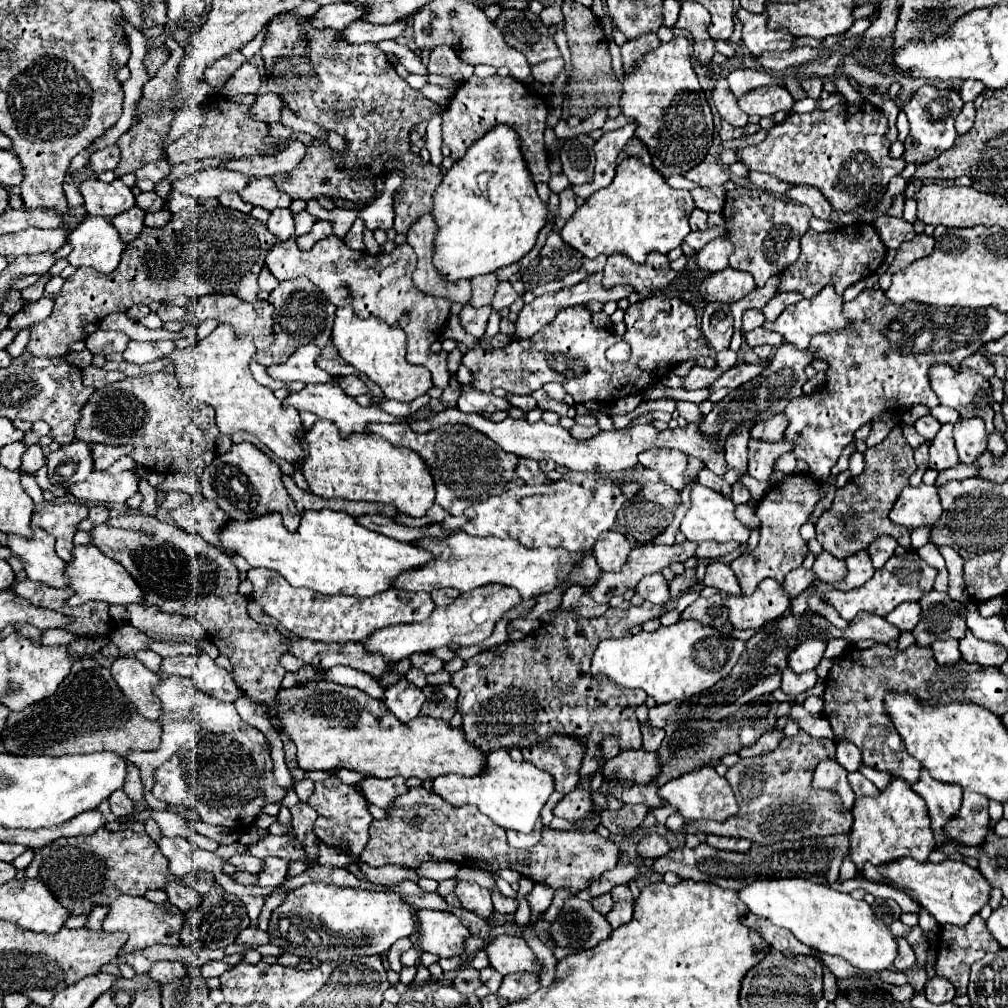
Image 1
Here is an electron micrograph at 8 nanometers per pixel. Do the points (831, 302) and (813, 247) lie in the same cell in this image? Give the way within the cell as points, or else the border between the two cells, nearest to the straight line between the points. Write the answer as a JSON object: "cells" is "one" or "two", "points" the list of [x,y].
{"cells":"two","points":[[804,298],[809,299],[816,296],[827,284],[832,283],[835,290],[842,294]]}

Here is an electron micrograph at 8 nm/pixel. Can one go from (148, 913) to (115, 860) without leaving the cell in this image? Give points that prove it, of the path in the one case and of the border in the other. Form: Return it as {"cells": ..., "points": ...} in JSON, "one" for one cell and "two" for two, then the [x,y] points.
{"cells":"two","points":[[110,906],[113,902],[115,902],[115,900],[117,900],[117,898],[122,897],[122,895],[127,895],[128,897],[143,897]]}

